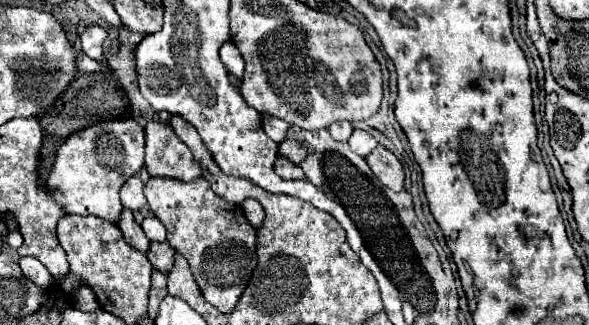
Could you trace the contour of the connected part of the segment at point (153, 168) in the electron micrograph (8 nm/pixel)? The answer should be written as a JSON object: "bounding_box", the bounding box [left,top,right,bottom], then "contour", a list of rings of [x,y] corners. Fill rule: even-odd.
{"bounding_box":[145,119,201,181],"contour":[[[157,119],[145,125],[145,169],[149,177],[179,181],[195,181],[195,177],[201,177],[201,167],[189,147],[177,139],[169,123]]]}

